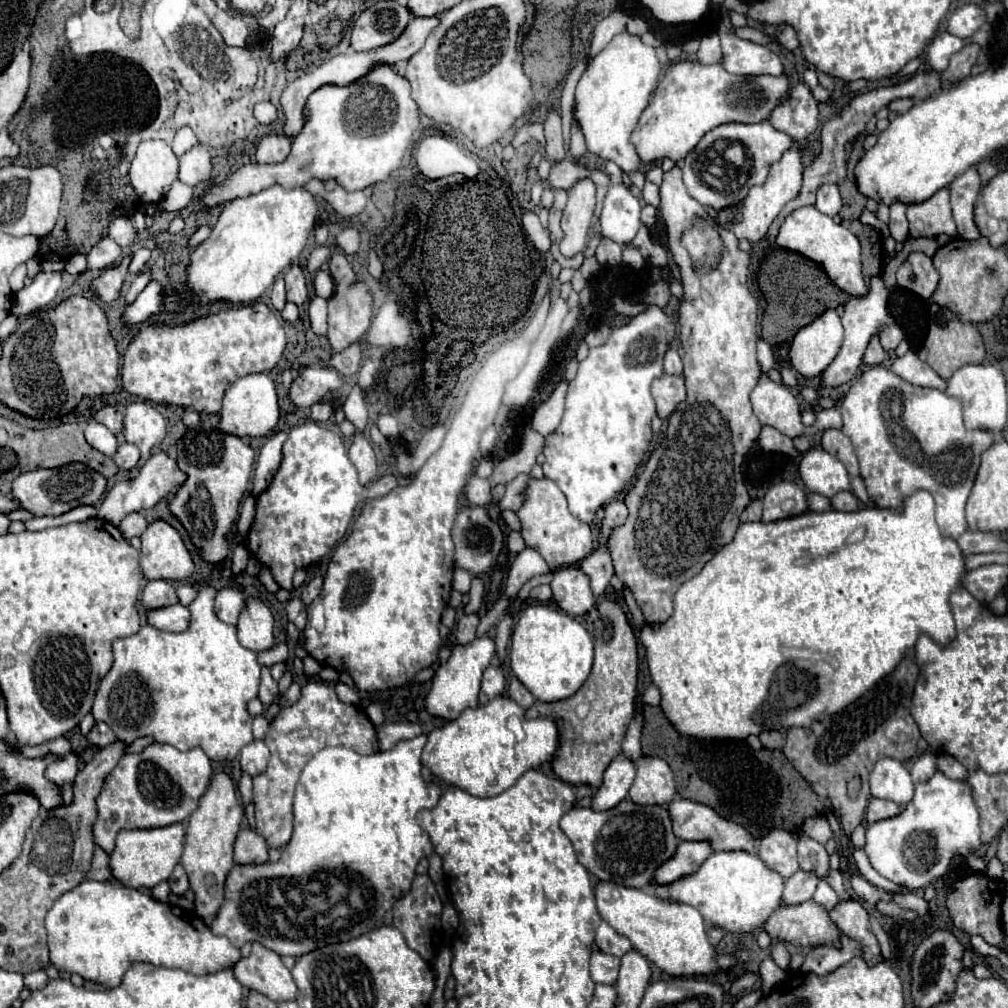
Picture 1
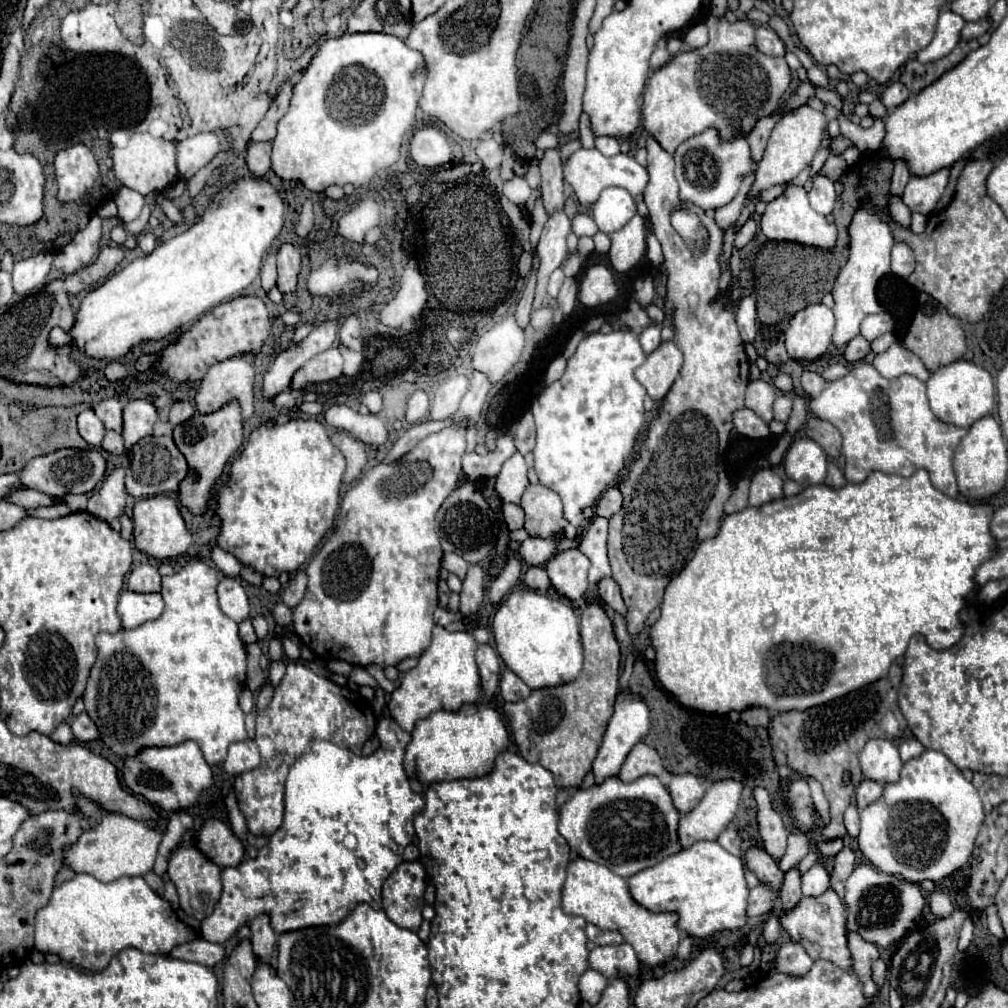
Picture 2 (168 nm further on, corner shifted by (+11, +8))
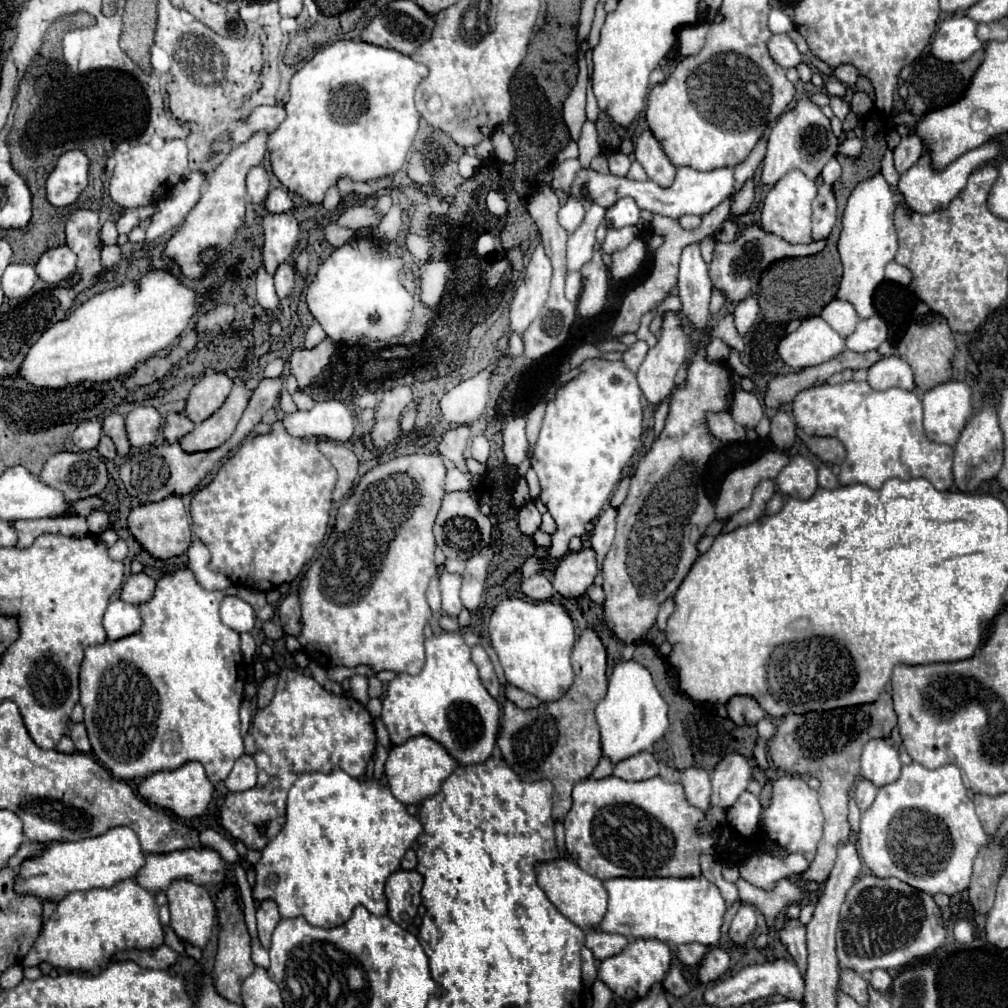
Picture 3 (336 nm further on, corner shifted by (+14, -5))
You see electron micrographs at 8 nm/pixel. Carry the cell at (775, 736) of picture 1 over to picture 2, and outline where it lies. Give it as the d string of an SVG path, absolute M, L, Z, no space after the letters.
M753 707L741 713L741 721L749 727L769 727L769 711L763 707Z

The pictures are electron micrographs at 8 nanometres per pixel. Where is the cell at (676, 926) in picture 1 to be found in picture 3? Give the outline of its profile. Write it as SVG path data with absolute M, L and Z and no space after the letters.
M556 858L550 862L536 862L536 878L538 886L546 892L546 896L552 900L568 920L572 920L582 930L594 930L598 928L600 920L604 918L606 906L608 906L608 894L598 878L584 872L574 860L570 858Z

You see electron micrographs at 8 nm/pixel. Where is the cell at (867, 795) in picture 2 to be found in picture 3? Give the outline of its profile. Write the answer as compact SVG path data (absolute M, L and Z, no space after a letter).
M860 780L858 784L856 784L856 788L854 788L854 798L856 798L856 802L858 802L858 808L864 812L864 810L868 810L870 808L870 804L874 802L874 798L876 798L876 786L870 782L870 780Z

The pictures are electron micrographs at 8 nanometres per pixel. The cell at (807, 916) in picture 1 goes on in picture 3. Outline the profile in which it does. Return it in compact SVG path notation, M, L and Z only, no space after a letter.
M842 970L840 976L842 976L840 990L846 992L848 996L852 996L860 1006L868 1006L868 984L866 984L866 980L852 970Z

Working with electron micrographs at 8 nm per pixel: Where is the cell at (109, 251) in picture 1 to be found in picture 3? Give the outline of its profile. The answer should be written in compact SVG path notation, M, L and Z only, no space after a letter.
M68 246L50 248L38 258L34 268L40 280L54 286L60 280L66 280L76 270L76 254Z

